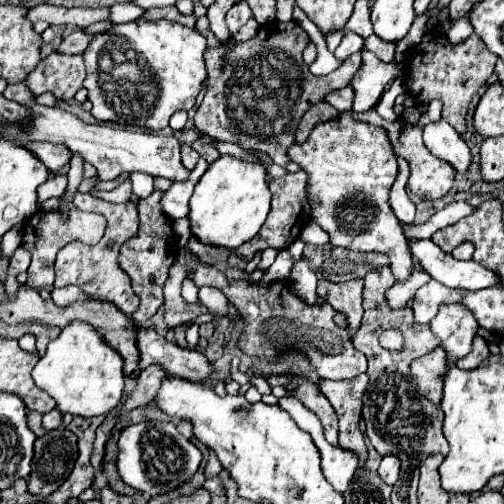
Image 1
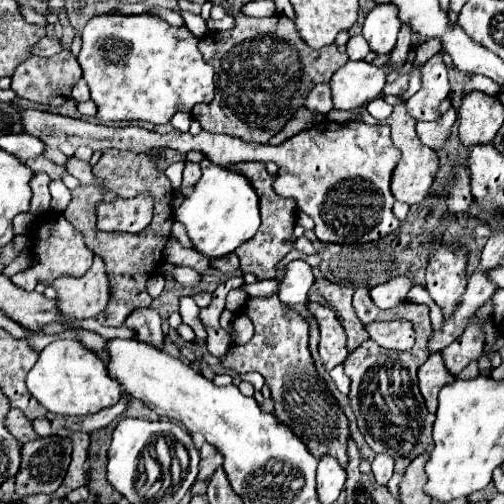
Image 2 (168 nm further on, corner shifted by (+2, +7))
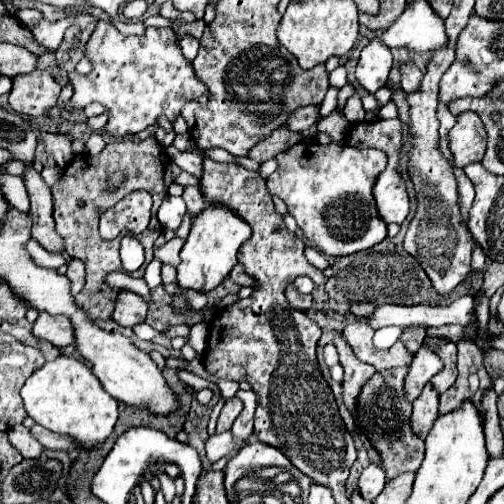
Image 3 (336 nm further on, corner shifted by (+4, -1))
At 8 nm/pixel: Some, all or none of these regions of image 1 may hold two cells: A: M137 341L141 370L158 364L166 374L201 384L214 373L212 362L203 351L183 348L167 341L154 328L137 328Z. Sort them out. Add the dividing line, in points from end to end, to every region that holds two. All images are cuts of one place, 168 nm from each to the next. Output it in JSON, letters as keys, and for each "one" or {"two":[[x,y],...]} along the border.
{"A":"one"}

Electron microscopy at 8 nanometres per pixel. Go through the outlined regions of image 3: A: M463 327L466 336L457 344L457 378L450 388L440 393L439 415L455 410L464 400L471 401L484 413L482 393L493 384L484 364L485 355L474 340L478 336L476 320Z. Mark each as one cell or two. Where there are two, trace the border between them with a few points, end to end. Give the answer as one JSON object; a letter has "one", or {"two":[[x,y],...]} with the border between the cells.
{"A":"one"}

